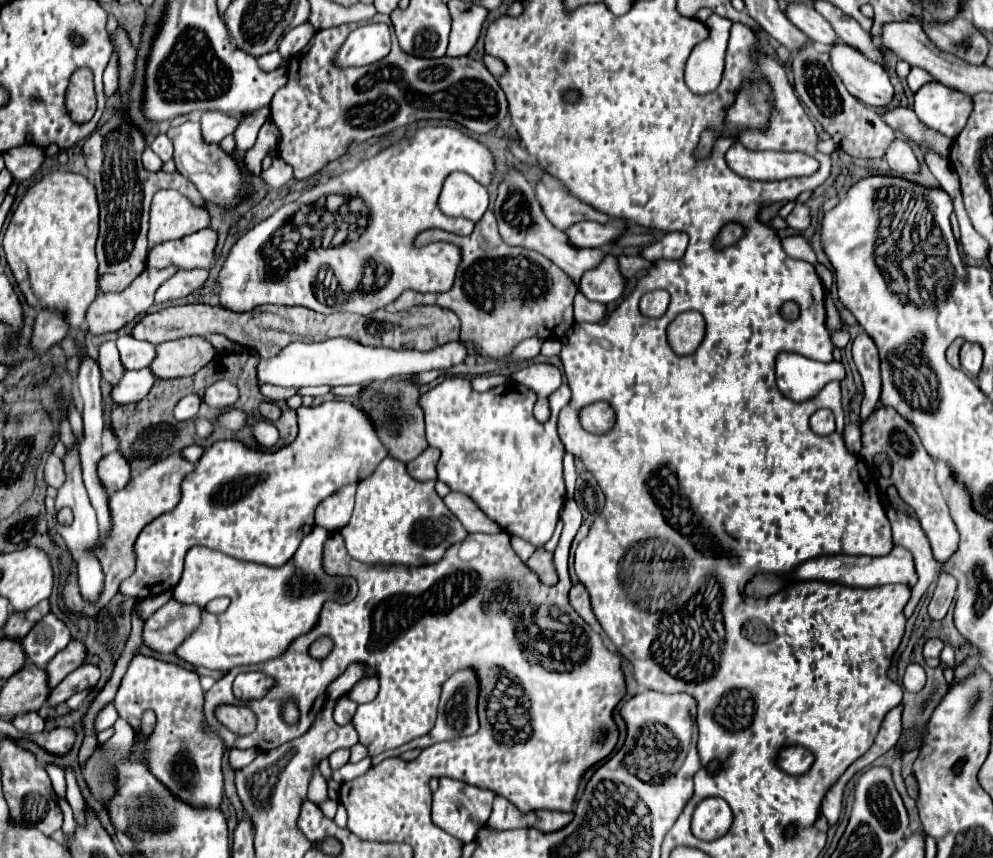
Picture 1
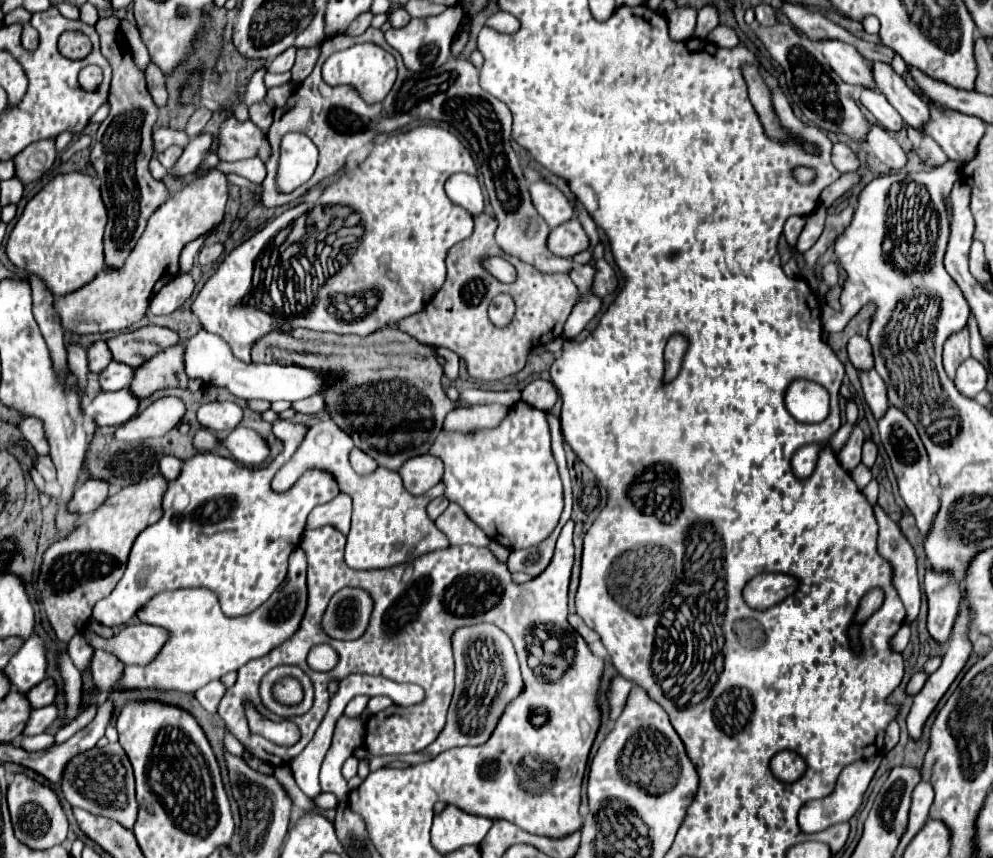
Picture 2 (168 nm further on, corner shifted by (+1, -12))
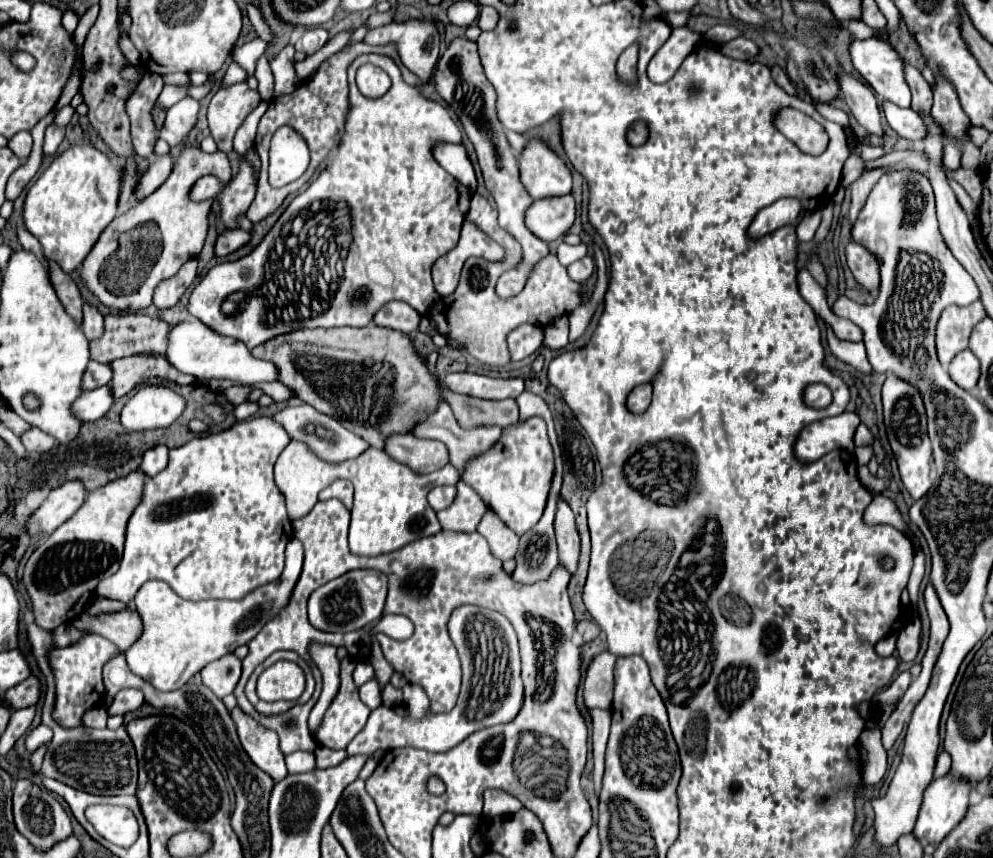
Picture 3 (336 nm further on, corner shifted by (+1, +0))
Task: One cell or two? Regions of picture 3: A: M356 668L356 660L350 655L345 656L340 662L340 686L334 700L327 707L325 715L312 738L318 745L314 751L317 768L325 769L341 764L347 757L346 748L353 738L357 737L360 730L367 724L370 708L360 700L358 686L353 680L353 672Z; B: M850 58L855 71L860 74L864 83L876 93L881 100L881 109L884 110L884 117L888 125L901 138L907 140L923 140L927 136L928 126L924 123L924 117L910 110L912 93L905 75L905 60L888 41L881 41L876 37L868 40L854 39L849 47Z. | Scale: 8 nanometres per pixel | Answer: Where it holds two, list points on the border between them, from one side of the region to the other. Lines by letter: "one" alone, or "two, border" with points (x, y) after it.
A: two, border (318, 747), (325, 746), (333, 749), (344, 749)
B: two, border (881, 101), (892, 101), (900, 107), (909, 109)

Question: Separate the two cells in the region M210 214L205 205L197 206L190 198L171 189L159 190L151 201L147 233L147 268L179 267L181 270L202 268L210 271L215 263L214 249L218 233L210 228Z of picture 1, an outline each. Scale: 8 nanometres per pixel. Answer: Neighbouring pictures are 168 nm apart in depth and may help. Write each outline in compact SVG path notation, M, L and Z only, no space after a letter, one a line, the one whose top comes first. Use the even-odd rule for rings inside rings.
M171 189L159 190L149 211L148 249L210 226L210 214L205 205L197 206L190 198Z
M210 227L203 228L199 232L152 248L147 253L145 267L160 269L175 266L181 270L202 268L210 271L215 263L216 242L218 233Z

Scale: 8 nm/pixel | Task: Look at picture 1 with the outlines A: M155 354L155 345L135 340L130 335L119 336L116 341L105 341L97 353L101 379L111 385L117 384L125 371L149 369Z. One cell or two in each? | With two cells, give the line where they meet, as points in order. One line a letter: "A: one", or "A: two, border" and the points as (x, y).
A: two, border (115, 341), (121, 365), (125, 370)

